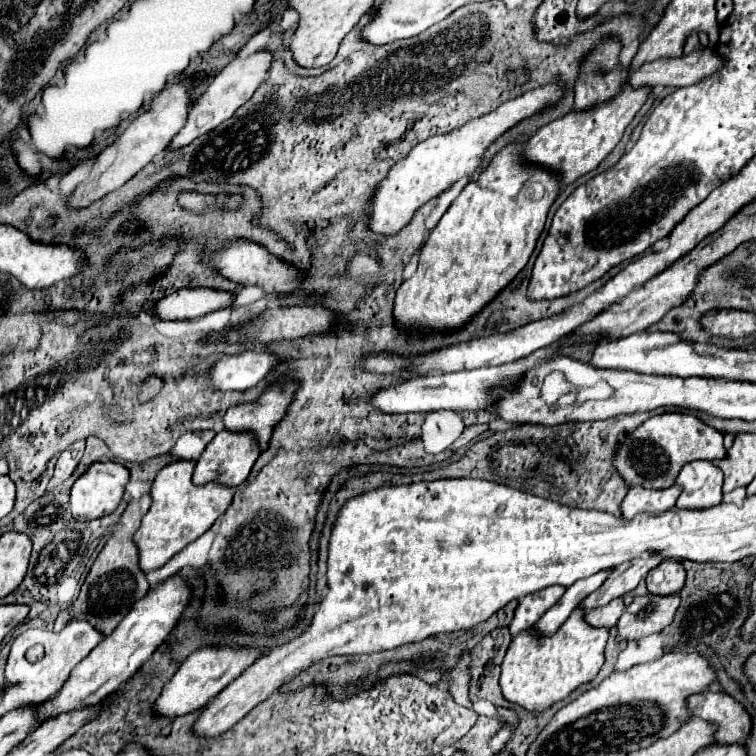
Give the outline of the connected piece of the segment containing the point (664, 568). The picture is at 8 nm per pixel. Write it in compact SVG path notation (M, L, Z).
M664 560L660 566L652 568L646 576L646 586L650 594L674 594L682 588L686 572L678 560Z

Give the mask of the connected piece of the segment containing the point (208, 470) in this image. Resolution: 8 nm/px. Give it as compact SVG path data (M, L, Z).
M222 430L218 432L212 442L206 446L206 450L202 452L200 460L196 462L196 470L192 476L192 482L196 486L202 484L222 484L222 486L238 486L242 484L242 480L246 480L246 476L250 474L250 468L254 466L256 458L260 456L260 448L258 444L254 444L254 436L246 434L246 432L230 432L230 430Z

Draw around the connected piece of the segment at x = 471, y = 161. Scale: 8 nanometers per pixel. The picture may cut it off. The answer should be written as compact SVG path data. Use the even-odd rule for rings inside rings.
M544 84L544 86L528 90L522 96L502 104L500 108L496 108L494 112L490 112L482 118L470 120L468 124L464 124L462 128L458 128L450 134L432 136L432 138L420 142L404 160L396 162L392 166L392 172L388 172L388 176L378 184L374 198L372 198L370 228L378 234L398 232L402 226L406 226L410 222L414 212L424 202L442 194L444 190L448 190L452 184L456 184L462 178L474 180L480 174L480 168L478 168L480 158L492 140L496 140L502 132L506 132L508 128L518 124L522 118L528 118L528 116L540 112L542 108L558 102L560 98L562 98L560 84Z

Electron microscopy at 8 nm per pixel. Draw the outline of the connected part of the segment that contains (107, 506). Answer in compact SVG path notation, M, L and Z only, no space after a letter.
M94 462L72 486L70 508L72 508L74 520L88 522L88 520L112 514L118 508L118 504L122 502L124 488L126 488L128 480L130 480L130 472L128 472L128 468L124 464L118 464L118 462Z

